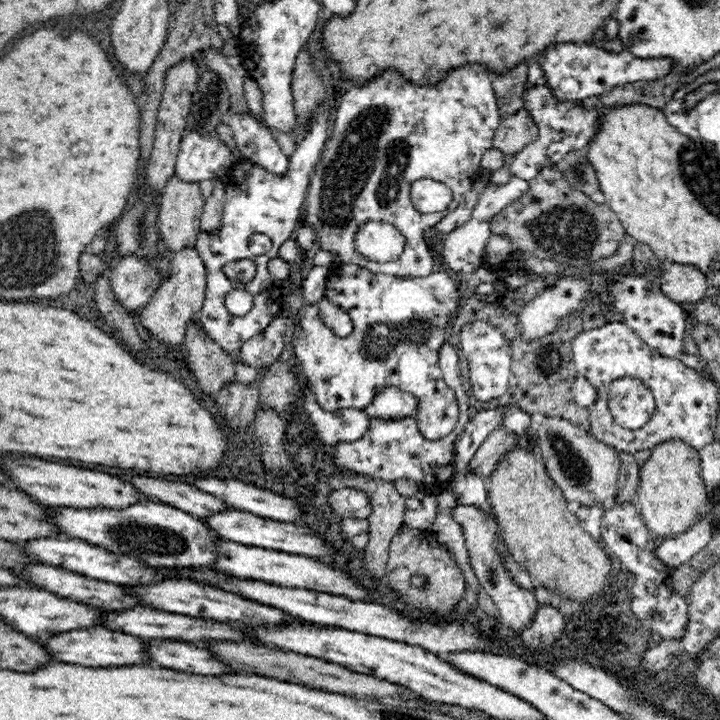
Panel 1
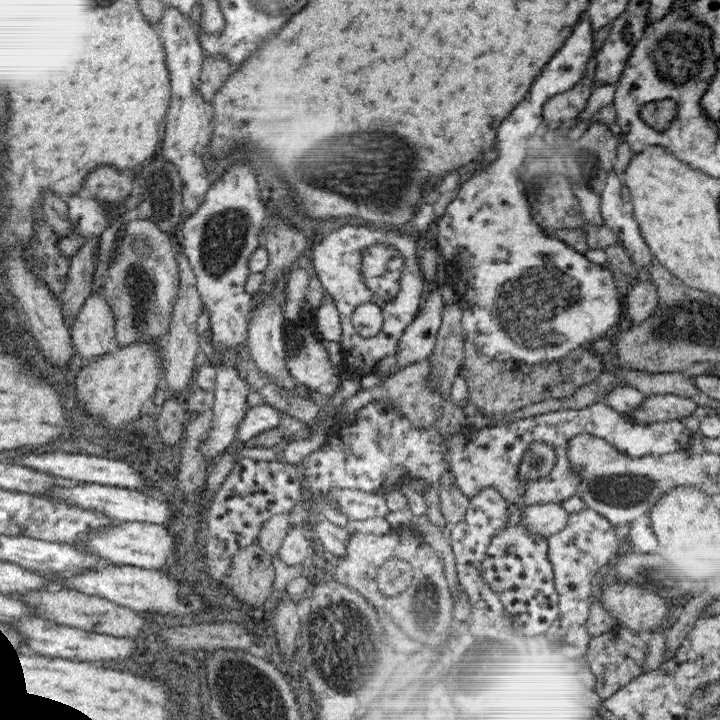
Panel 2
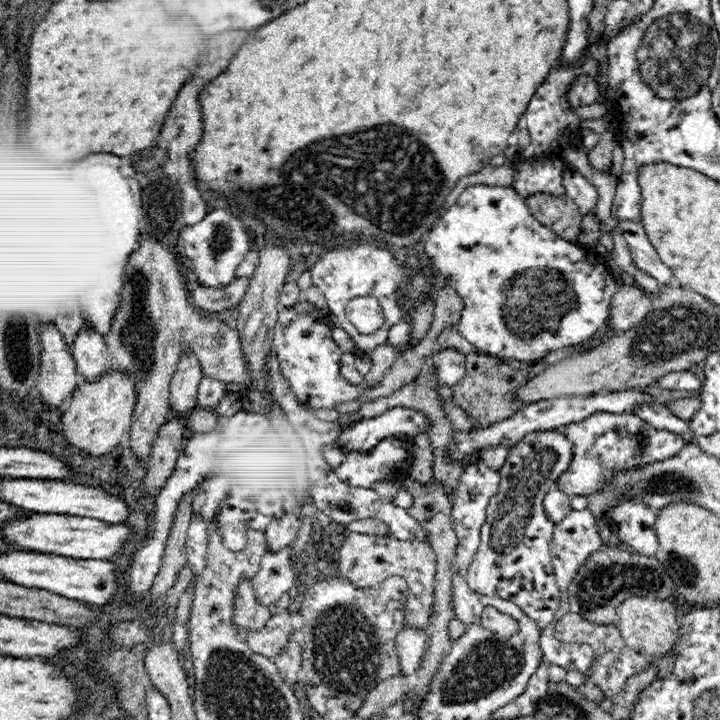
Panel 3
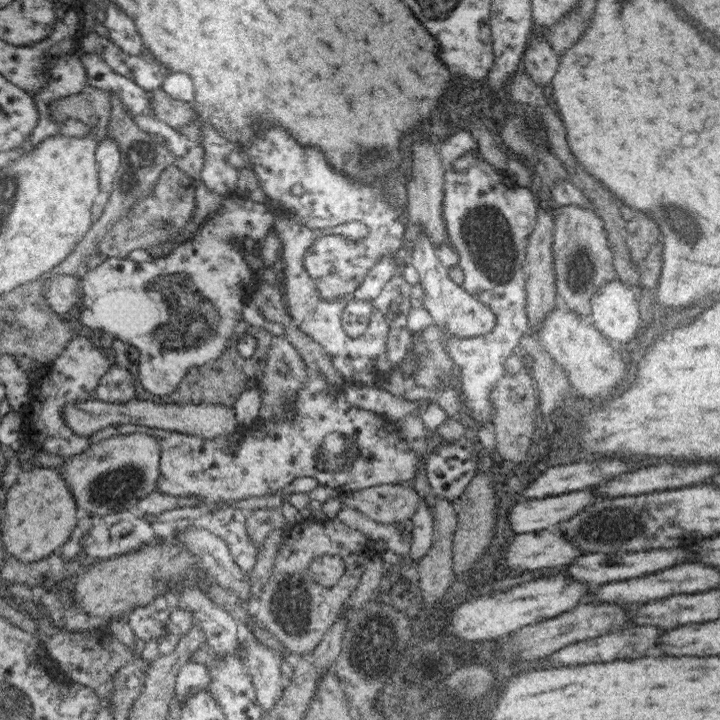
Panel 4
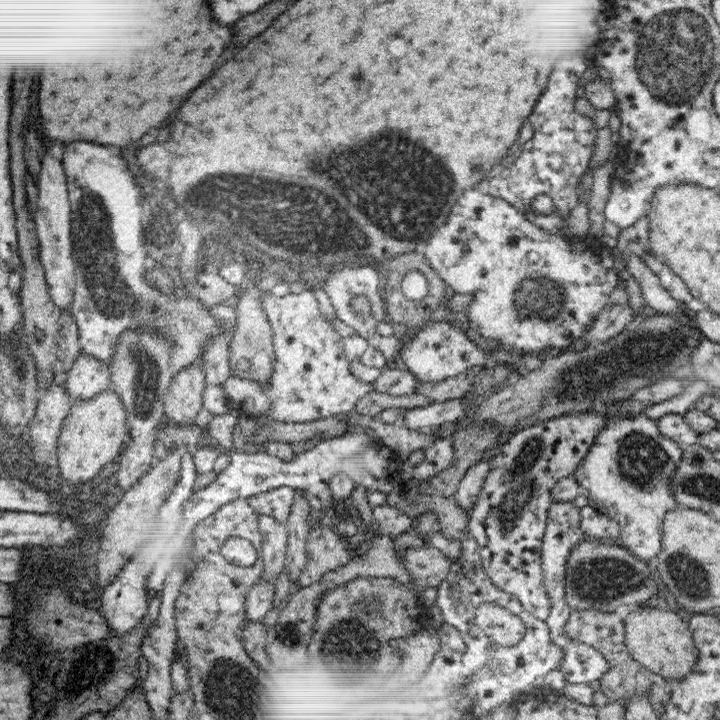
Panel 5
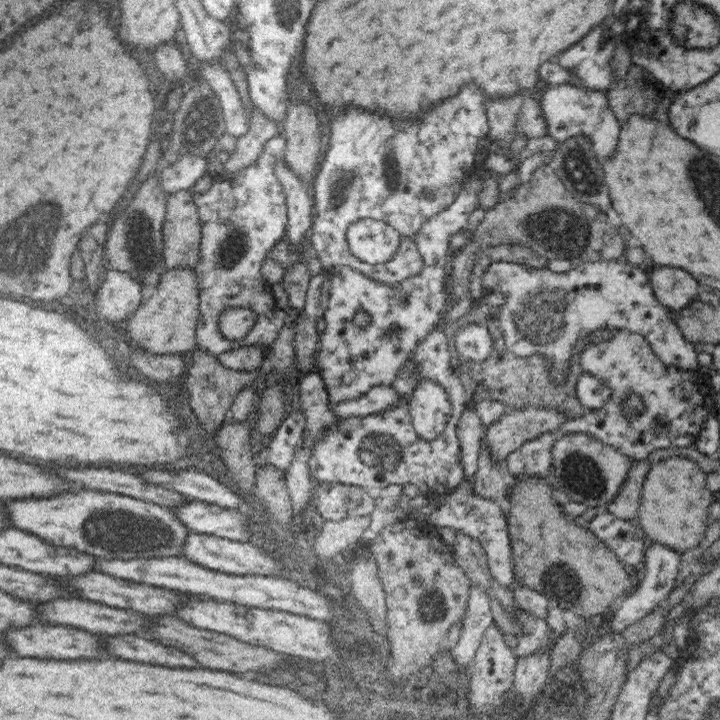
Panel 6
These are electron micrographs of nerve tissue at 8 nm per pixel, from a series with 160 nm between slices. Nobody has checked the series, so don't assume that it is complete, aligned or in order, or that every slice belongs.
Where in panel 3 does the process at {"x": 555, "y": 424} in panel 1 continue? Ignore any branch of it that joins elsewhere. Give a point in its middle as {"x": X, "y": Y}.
{"x": 693, "y": 476}

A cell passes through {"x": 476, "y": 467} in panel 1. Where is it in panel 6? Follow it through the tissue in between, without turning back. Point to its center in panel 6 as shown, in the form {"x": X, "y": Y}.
{"x": 511, "y": 432}

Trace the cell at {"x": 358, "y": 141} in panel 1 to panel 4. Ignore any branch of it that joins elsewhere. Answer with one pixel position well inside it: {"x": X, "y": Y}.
{"x": 298, "y": 185}

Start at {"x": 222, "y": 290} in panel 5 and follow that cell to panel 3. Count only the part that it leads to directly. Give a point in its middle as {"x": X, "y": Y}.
{"x": 209, "y": 300}

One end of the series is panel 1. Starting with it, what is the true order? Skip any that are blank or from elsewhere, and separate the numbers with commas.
1, 6, 4, 2, 3, 5

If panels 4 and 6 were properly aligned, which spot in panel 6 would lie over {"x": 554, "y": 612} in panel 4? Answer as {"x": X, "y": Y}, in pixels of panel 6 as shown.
{"x": 165, "y": 612}

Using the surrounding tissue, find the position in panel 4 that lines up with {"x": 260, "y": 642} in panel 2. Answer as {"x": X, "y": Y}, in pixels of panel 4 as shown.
{"x": 459, "y": 642}

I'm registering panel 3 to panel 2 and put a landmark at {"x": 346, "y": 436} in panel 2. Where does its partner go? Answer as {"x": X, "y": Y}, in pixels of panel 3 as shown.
{"x": 346, "y": 436}

